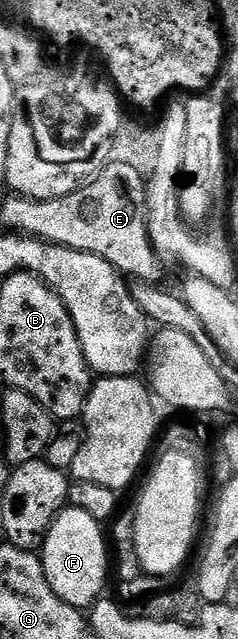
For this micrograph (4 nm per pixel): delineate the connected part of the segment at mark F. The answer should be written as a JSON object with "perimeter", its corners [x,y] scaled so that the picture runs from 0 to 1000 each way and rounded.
{"perimeter":[[[277,793],[235,809],[185,847],[176,876],[210,919],[227,919],[227,925],[277,944],[340,956],[424,939],[433,928],[420,926],[454,909],[454,890],[462,897],[462,853],[441,829],[433,834],[420,828],[433,828],[424,817],[378,812],[361,800]]]}

